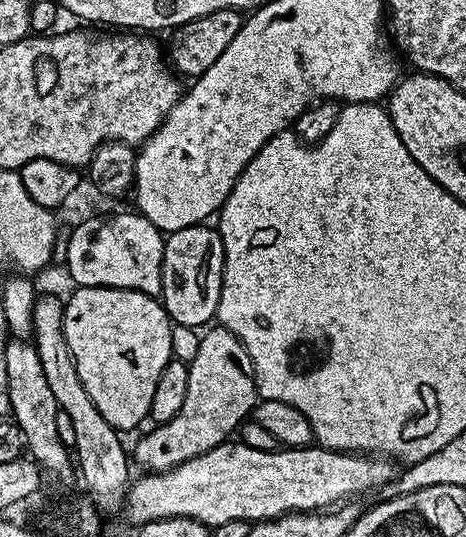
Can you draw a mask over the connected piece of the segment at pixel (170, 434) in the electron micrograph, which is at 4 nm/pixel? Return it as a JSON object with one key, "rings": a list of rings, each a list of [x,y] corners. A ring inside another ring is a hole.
{"rings":[[[222,327],[208,328],[199,338],[197,355],[193,356],[187,366],[189,371],[189,395],[185,395],[185,403],[168,425],[155,425],[152,433],[147,433],[133,449],[133,461],[140,465],[140,470],[147,473],[164,473],[213,447],[224,444],[227,437],[236,432],[252,416],[253,410],[260,400],[255,390],[255,368],[249,359],[249,351],[245,351],[243,341],[237,335]]]}

